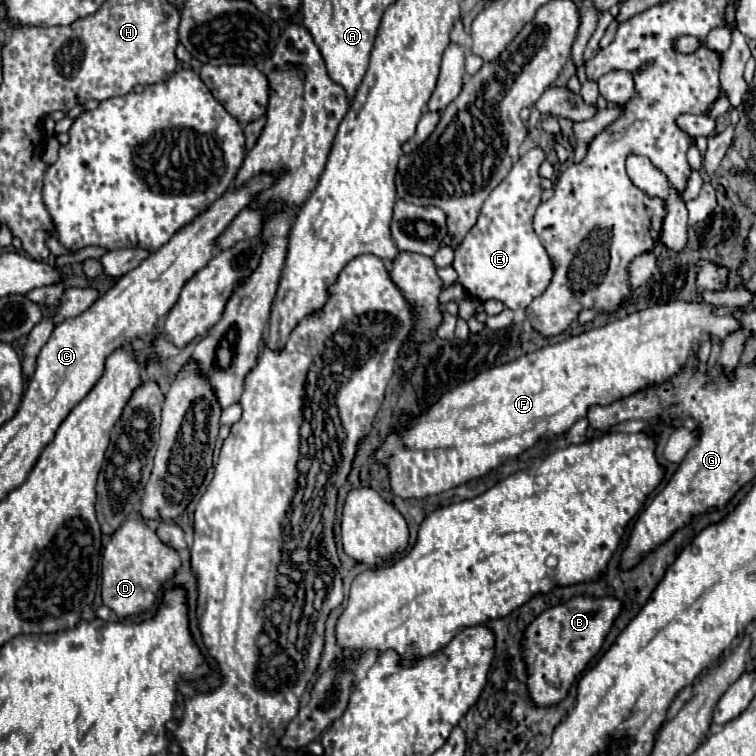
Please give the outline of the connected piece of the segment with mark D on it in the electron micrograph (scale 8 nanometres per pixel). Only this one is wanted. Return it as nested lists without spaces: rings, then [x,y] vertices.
[[[142,518],[126,520],[108,540],[102,556],[102,602],[120,618],[148,612],[158,590],[180,568],[178,552],[160,542],[156,532]]]

